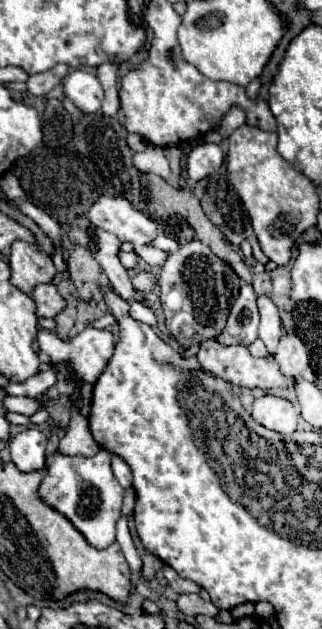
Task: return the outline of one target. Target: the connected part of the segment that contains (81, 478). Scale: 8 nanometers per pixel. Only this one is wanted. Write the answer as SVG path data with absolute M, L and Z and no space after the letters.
M100 450L96 456L62 456L52 454L46 460L46 478L42 480L40 494L54 506L58 512L66 514L70 522L84 534L84 538L96 546L106 548L116 540L116 522L120 518L124 488L112 474L110 452Z

